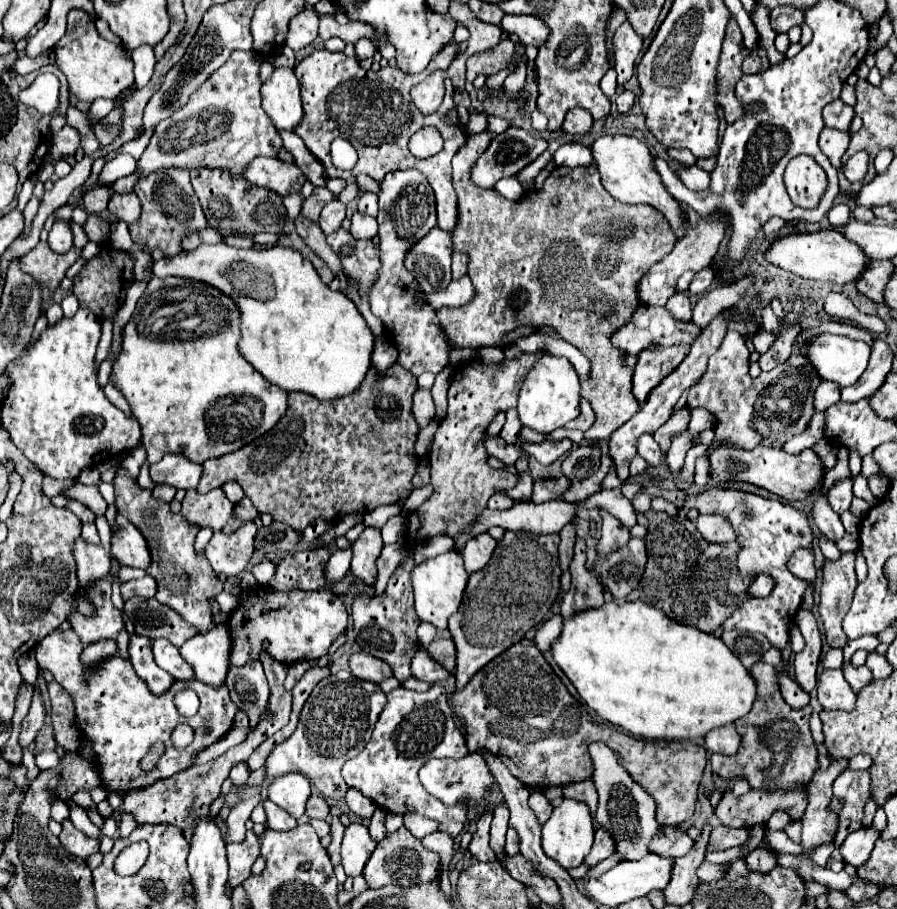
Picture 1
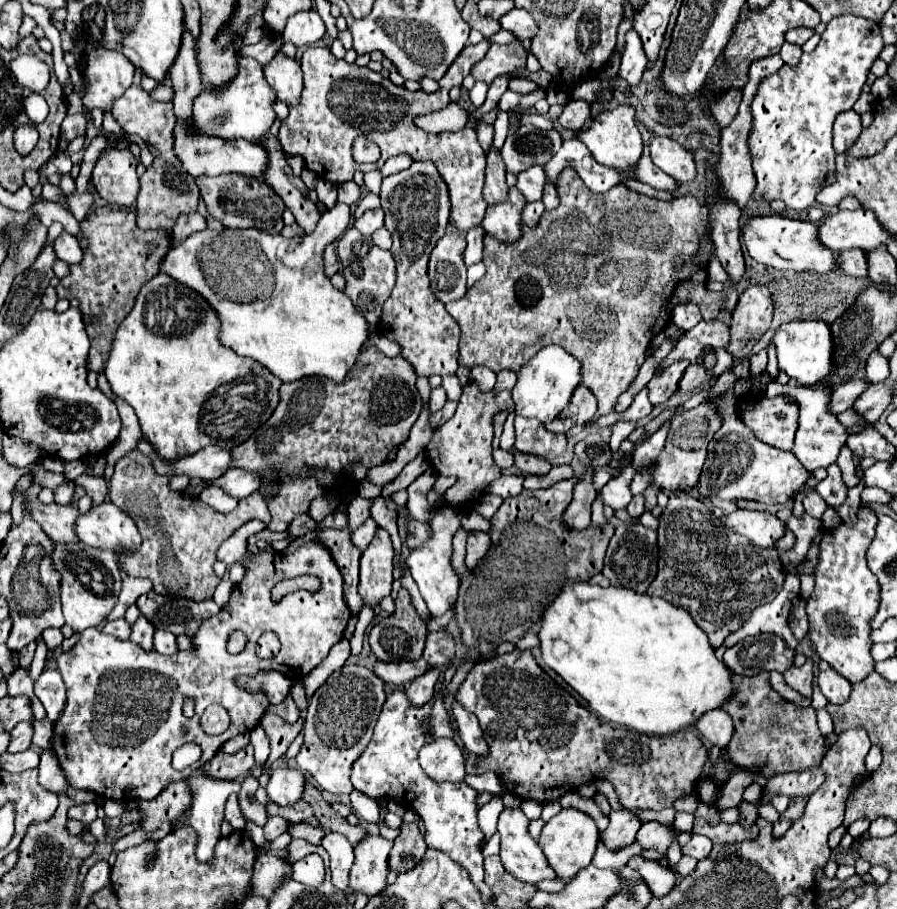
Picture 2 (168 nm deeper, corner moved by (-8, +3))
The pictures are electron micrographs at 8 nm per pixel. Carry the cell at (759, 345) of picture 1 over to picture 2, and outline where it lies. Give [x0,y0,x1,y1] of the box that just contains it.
[751,351,767,375]

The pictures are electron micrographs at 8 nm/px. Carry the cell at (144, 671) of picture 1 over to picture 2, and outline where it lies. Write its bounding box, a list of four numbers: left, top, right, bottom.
[131,615,155,651]

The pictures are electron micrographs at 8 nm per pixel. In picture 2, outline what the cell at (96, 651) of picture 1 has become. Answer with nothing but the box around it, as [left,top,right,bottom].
[101,617,131,639]

